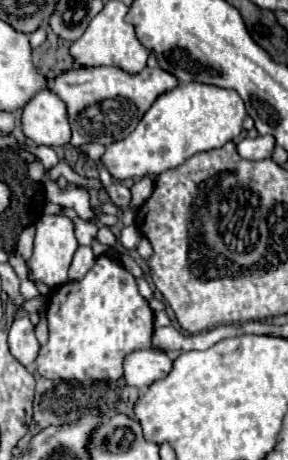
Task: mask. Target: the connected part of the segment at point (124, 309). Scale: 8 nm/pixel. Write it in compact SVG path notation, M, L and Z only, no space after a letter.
M98 256L82 280L52 290L48 304L48 342L38 352L36 370L44 378L68 380L68 370L82 370L82 364L96 364L96 358L124 358L134 350L150 348L152 330L154 314L138 294L134 276L120 262Z

